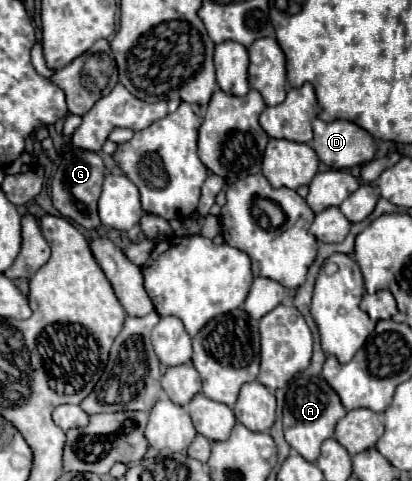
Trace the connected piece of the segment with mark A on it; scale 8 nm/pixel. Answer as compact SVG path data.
M300 374L288 384L284 406L284 436L286 442L306 460L314 462L320 456L322 442L334 436L334 426L342 416L346 416L346 410L340 398L322 376Z

